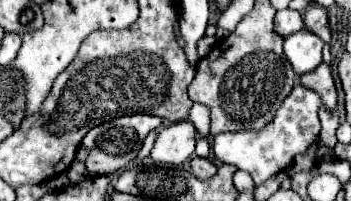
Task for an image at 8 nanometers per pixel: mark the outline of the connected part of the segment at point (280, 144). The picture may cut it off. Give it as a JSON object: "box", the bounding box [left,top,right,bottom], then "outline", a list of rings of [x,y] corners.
{"box":[212,85,322,185],"outline":[[[294,85],[290,95],[278,107],[274,119],[260,131],[234,131],[234,133],[218,133],[212,141],[212,151],[222,163],[236,165],[252,175],[254,185],[278,175],[280,171],[288,169],[296,155],[306,153],[310,145],[318,141],[320,133],[320,119],[318,109],[322,101],[318,93],[306,89],[304,85]]]}

